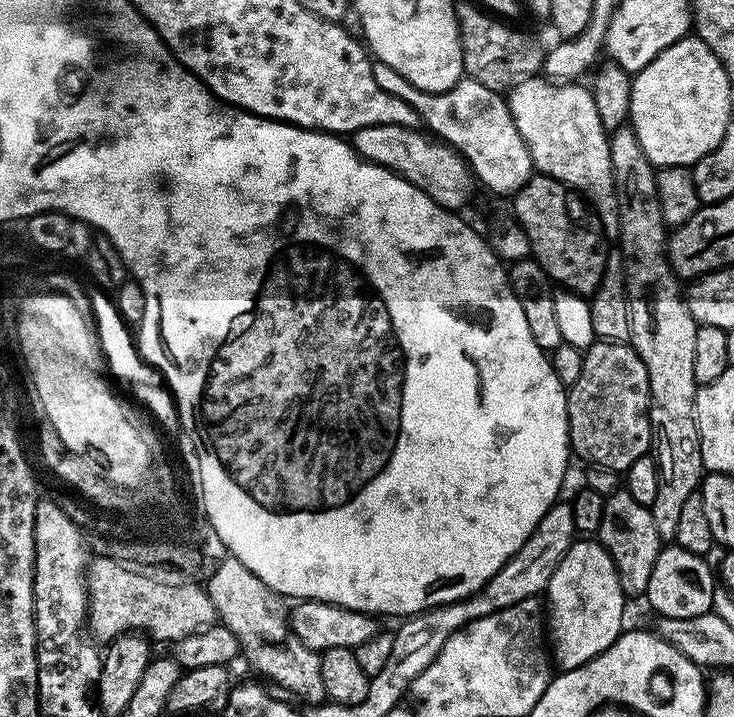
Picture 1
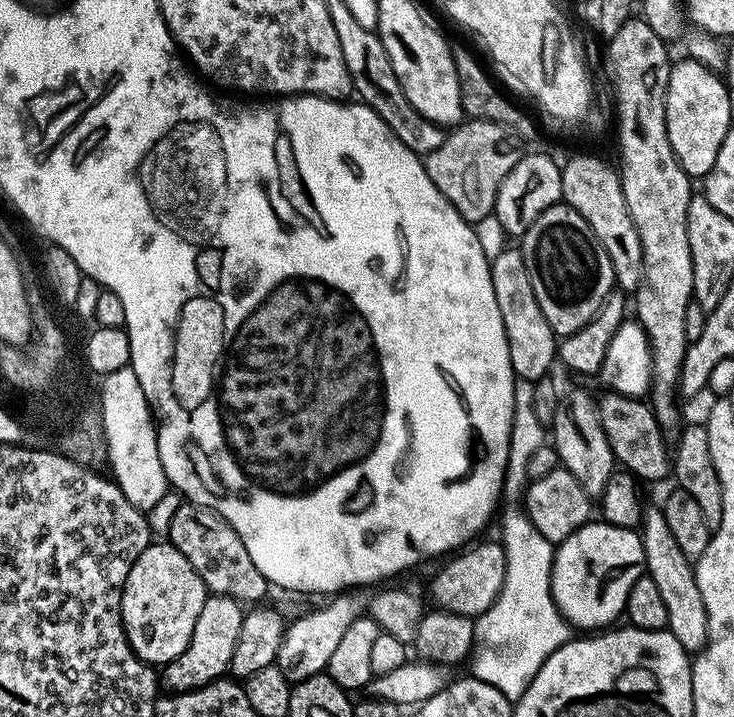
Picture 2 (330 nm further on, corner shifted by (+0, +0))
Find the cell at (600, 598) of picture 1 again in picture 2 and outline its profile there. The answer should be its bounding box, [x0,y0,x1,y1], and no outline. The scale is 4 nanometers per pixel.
[552,522,646,630]

